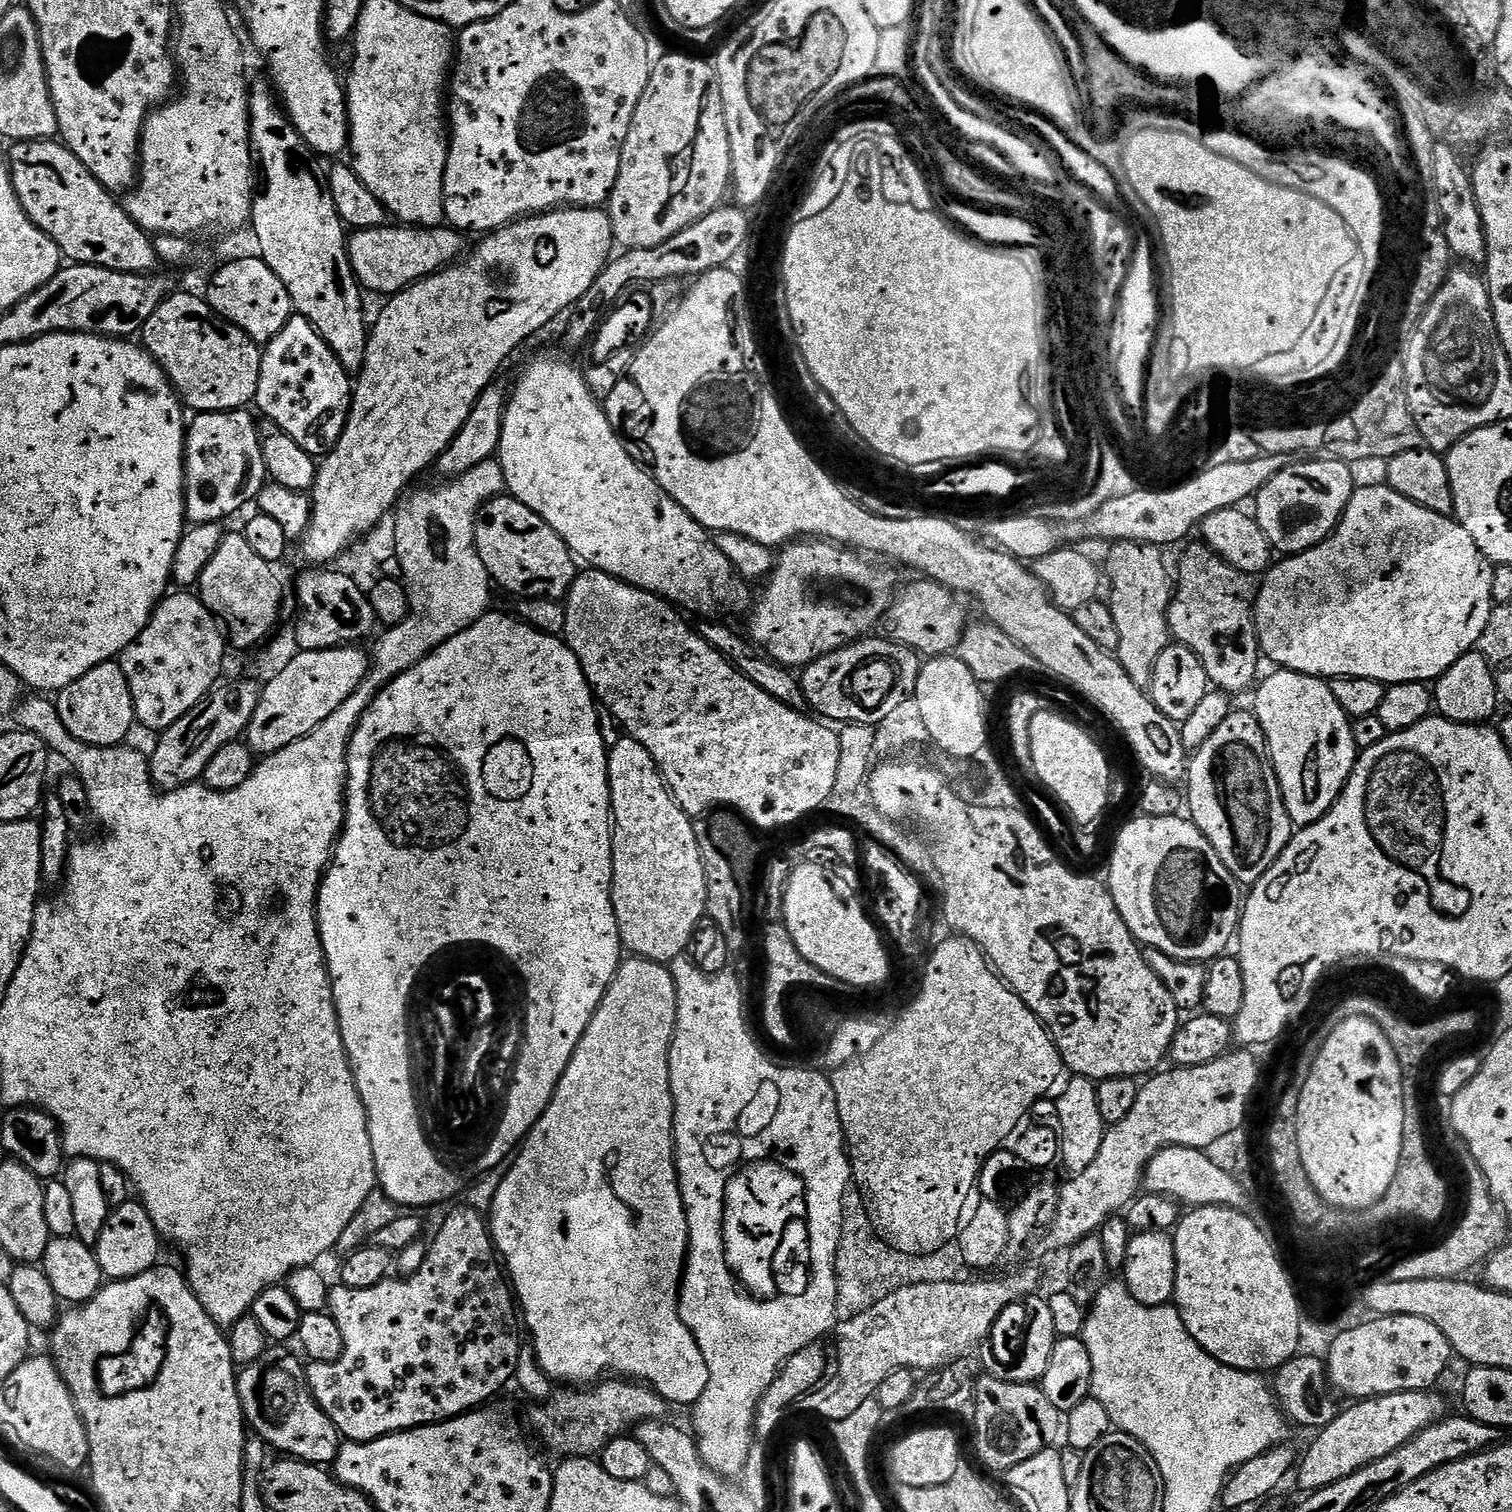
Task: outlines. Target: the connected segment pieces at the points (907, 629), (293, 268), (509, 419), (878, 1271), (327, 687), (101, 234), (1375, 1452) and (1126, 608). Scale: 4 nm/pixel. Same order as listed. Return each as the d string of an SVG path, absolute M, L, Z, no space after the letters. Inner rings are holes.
M920 578L917 584L910 585L893 599L892 607L882 617L883 635L905 648L915 650L924 658L947 656L959 645L964 629L970 623L963 602L951 588L945 588L935 580Z
M257 79L255 83L251 85L250 95L248 97L248 119L252 121L252 151L255 159L258 161L259 171L260 168L264 171L264 189L262 189L261 192L259 189L259 191L253 195L252 218L250 221L250 228L256 231L256 244L260 247L260 249L258 249L258 255L261 260L266 262L266 266L270 266L270 270L274 270L274 274L278 274L278 278L283 282L286 290L290 294L293 309L295 309L299 315L305 316L305 318L316 327L316 333L330 346L330 350L338 358L340 365L350 374L359 373L360 369L364 367L364 359L366 358L368 338L370 335L370 324L369 321L364 321L364 300L360 297L360 295L362 295L362 289L360 281L356 279L356 275L352 269L352 263L348 257L349 237L346 235L346 225L344 221L340 219L338 210L334 206L331 187L326 183L325 177L324 180L320 177L319 170L312 165L312 159L314 159L313 153L310 151L303 137L300 136L300 131L298 131L291 120L288 119L287 111L282 107L273 85L269 83L267 79Z
M540 356L525 366L524 373L521 374L520 381L516 384L516 389L510 392L510 399L507 401L504 411L498 462L504 471L504 486L507 495L524 503L530 510L534 510L536 514L540 515L546 523L549 523L565 540L566 546L574 557L581 561L585 560L585 565L594 567L599 572L617 576L619 580L625 580L627 584L633 584L636 588L653 592L677 609L683 610L685 613L693 612L698 616L697 618L716 618L720 616L719 612L740 612L747 606L749 585L741 579L723 550L712 545L713 537L708 529L703 528L693 516L685 514L684 508L674 503L655 479L641 467L637 457L632 455L626 447L625 441L618 435L617 429L608 420L605 405L588 389L585 373L579 372L570 361L554 356Z
M852 1184L852 1188L843 1188L840 1196L840 1233L832 1260L835 1262L834 1286L841 1321L851 1320L853 1316L870 1310L870 1306L882 1302L886 1294L902 1290L902 1286L926 1282L966 1282L974 1276L959 1243L947 1244L942 1246L942 1250L925 1256L902 1254L902 1250L888 1241L880 1244L880 1240L872 1236L872 1228L868 1228L864 1212L860 1212L860 1192L856 1192L856 1184ZM844 1196L848 1196L848 1200L844 1200Z
M347 646L339 648L322 649L317 652L299 651L297 656L278 678L267 681L263 685L258 702L258 710L254 710L254 718L248 723L246 743L253 753L271 754L290 746L295 740L309 736L354 690L358 690L360 683L368 677L370 671L370 656L363 652L360 646Z
M55 139L51 140L25 140L23 142L16 142L10 148L10 163L12 166L12 181L14 182L14 190L18 194L18 198L22 202L22 206L26 210L28 217L37 224L37 226L49 236L57 246L59 246L61 253L73 264L93 264L99 268L109 268L115 272L134 272L137 274L148 274L153 270L152 267L157 267L158 257L156 254L156 245L153 237L145 232L143 228L138 227L134 221L129 217L125 205L120 204L115 195L109 192L96 181L90 174L90 170L86 170L86 166L77 158L68 148L64 147L63 143L57 142Z
M1436 1390L1411 1391L1400 1393L1386 1393L1380 1396L1374 1396L1371 1399L1361 1399L1353 1403L1353 1408L1341 1411L1330 1422L1330 1426L1319 1429L1315 1433L1316 1441L1303 1453L1302 1459L1298 1464L1298 1474L1300 1472L1300 1484L1305 1489L1305 1493L1311 1494L1370 1466L1370 1462L1378 1462L1378 1458L1386 1458L1388 1454L1394 1454L1400 1446L1406 1446L1422 1430L1426 1430L1432 1424L1437 1424L1449 1415L1450 1408L1448 1404L1439 1396Z
M1120 542L1115 548L1116 556L1109 558L1108 568L1106 564L1107 575L1112 575L1112 597L1107 597L1106 603L1112 609L1121 639L1114 655L1137 686L1148 690L1158 658L1170 643L1168 608L1172 605L1174 580L1168 577L1162 561L1148 560L1153 552L1151 547Z

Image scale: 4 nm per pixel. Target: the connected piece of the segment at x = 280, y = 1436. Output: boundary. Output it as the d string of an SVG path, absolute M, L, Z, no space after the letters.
M269 1347L260 1360L247 1365L239 1373L236 1388L240 1391L245 1421L269 1449L277 1448L280 1451L277 1453L285 1457L305 1460L307 1464L335 1465L342 1447L341 1429L320 1409L308 1391L305 1361L300 1361L284 1348L287 1347Z

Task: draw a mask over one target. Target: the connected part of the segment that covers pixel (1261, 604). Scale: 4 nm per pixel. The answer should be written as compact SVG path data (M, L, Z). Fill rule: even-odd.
M1368 484L1365 488L1357 487L1352 494L1352 500L1346 506L1344 517L1336 525L1335 532L1314 546L1309 552L1289 555L1280 565L1269 567L1263 577L1264 585L1259 585L1256 594L1254 611L1256 614L1256 631L1260 638L1263 655L1268 656L1281 669L1289 672L1301 672L1307 676L1335 678L1349 676L1350 678L1374 678L1386 686L1405 684L1406 682L1435 682L1458 658L1462 658L1479 645L1486 630L1487 623L1494 607L1492 587L1494 574L1492 561L1486 559L1482 550L1470 538L1470 534L1452 516L1443 516L1432 512L1429 508L1418 506L1398 494L1393 488L1380 484Z

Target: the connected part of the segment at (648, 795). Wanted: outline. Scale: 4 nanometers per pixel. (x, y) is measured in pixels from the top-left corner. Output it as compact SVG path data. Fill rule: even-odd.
M623 738L608 750L608 774L610 786L610 798L612 799L612 844L613 844L613 882L612 882L612 905L614 914L618 922L620 931L620 942L625 953L642 960L652 960L656 964L665 966L671 965L674 958L685 955L686 949L692 943L692 937L696 935L697 928L701 927L705 919L707 910L707 878L703 864L703 854L700 853L698 838L695 837L693 821L685 814L672 793L668 790L668 785L664 783L664 777L660 775L658 766L654 758L636 740Z

